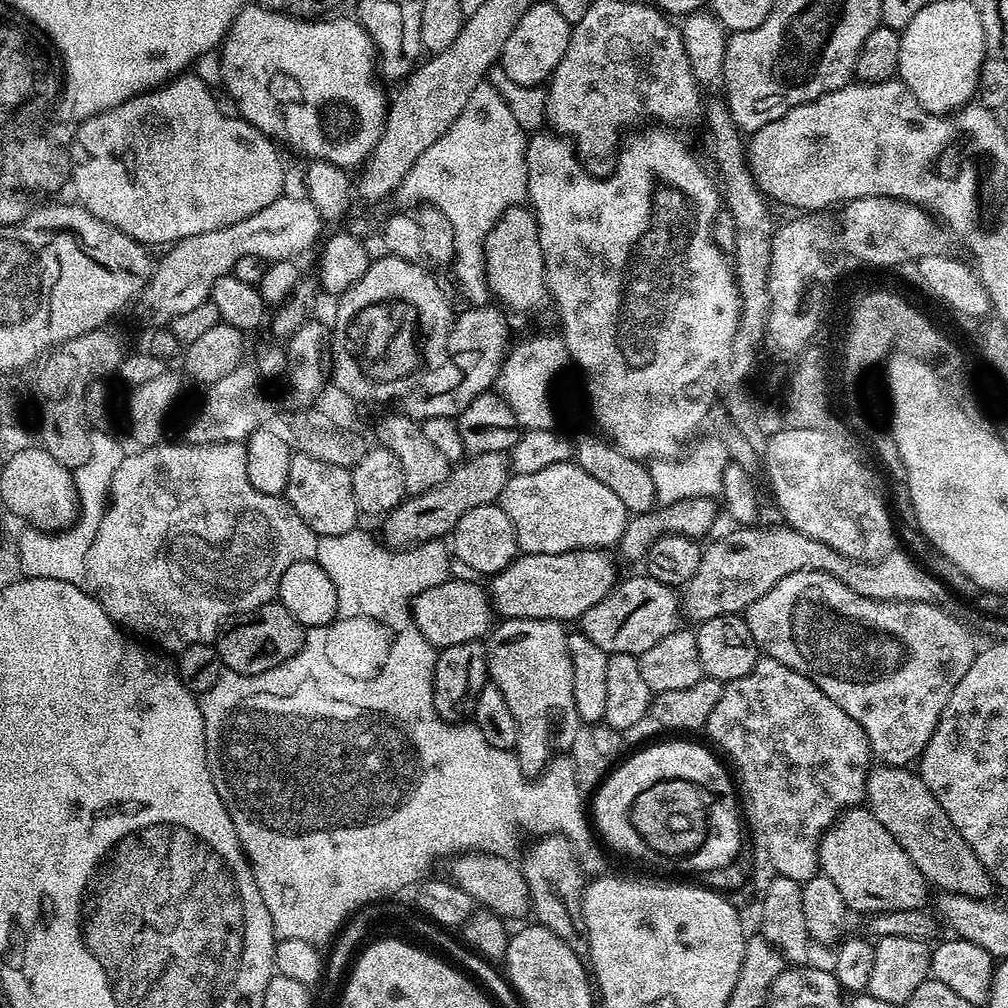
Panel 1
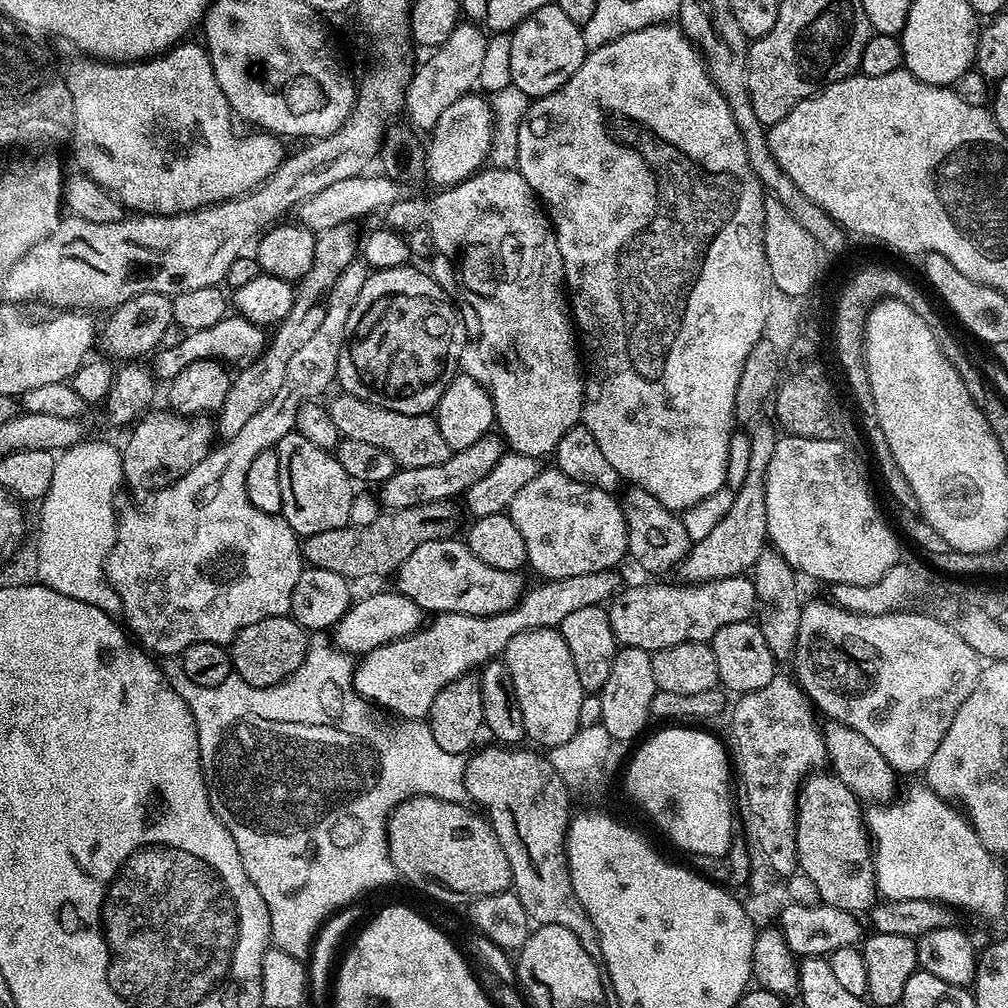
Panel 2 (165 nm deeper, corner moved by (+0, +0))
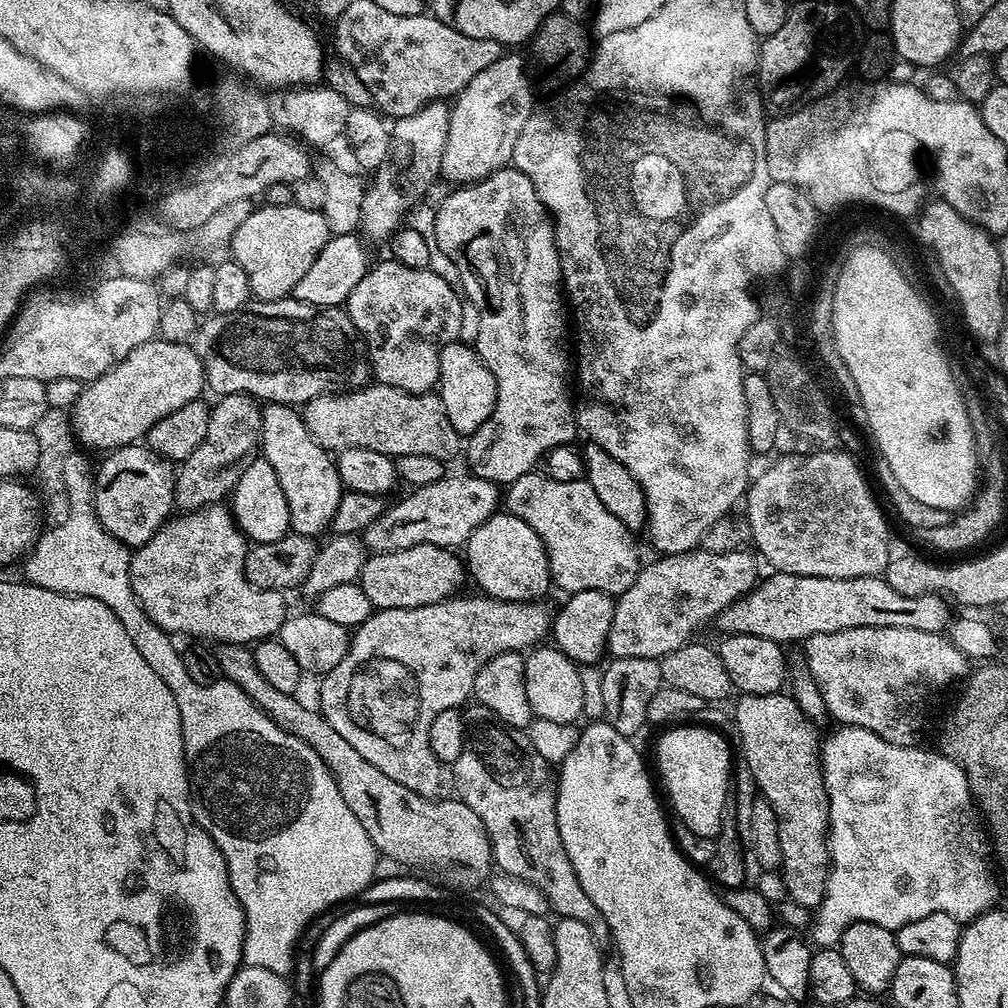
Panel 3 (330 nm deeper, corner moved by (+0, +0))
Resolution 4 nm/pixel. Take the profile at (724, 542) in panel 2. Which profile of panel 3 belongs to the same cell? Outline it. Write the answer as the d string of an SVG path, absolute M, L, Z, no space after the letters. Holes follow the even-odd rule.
M693 550L673 556L661 555L653 564L645 563L634 578L634 586L615 597L607 655L659 660L689 644L699 628L707 624L709 627L726 606L756 587L758 560L751 554L748 550L730 553Z

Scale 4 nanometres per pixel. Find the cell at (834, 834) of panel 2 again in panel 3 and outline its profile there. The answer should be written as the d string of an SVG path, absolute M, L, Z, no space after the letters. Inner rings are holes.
M783 691L761 696L739 697L734 719L738 730L739 755L746 758L750 770L756 779L759 795L774 810L778 822L778 842L782 850L780 868L785 882L785 890L789 901L801 904L804 908L819 909L824 901L824 886L828 879L830 857L826 837L828 834L828 795L824 785L824 768L820 765L822 751L821 737L816 737L817 725L798 710L791 695Z

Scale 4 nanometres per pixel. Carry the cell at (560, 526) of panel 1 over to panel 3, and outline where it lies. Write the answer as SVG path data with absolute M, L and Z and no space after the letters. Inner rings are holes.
M540 470L527 472L507 485L506 511L522 518L522 522L538 534L548 555L552 584L560 587L564 594L602 590L615 598L634 586L634 578L642 567L640 552L636 549L637 537L602 506L587 479L558 482Z

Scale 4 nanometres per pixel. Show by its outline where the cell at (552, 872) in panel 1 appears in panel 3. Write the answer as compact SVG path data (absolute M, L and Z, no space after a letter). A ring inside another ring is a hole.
M491 722L467 733L462 754L458 754L454 771L456 771L456 788L459 799L464 801L478 818L482 818L482 826L486 826L488 837L492 843L492 858L495 867L501 873L522 879L530 886L537 887L548 900L549 909L557 917L566 920L586 922L590 926L590 934L594 934L594 942L598 942L601 950L612 944L612 932L606 926L606 918L602 918L602 910L586 898L586 890L582 890L582 882L578 882L578 874L574 874L574 866L570 866L570 858L562 846L562 838L558 830L556 817L557 781L550 765L543 760L531 746L527 735L521 729L509 728L507 724Z

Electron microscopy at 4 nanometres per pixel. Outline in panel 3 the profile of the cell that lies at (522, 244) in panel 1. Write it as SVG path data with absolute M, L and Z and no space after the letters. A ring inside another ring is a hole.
M505 166L497 172L491 172L484 180L478 180L475 184L465 184L457 187L436 208L436 217L432 220L432 232L434 248L439 255L446 257L452 264L455 279L460 279L458 288L466 297L467 303L478 310L478 338L474 345L476 353L482 358L482 362L494 374L494 382L498 386L498 398L494 406L494 414L478 426L473 436L467 437L466 456L468 452L468 464L471 475L478 478L486 478L490 482L501 486L512 484L522 474L533 471L543 461L552 448L560 444L572 444L575 436L578 436L576 426L576 413L574 411L574 396L568 393L568 368L570 372L570 324L566 319L566 300L562 295L562 281L560 279L560 255L556 249L556 234L554 225L545 209L544 204L536 197L532 183L517 168Z

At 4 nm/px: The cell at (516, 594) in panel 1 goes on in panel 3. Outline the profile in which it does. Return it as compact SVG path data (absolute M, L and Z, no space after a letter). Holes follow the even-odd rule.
M415 544L406 550L369 555L361 568L358 583L366 590L373 609L430 606L453 599L466 581L466 564L451 548L433 544Z

